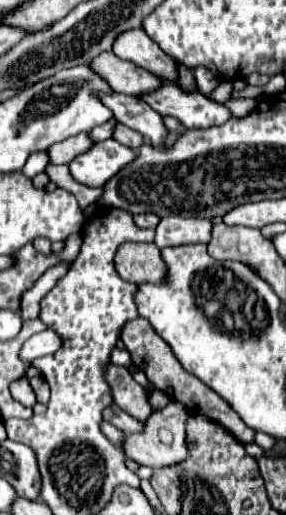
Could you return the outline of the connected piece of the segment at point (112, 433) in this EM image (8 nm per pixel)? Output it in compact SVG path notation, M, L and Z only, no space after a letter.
M103 420L103 422L101 422L101 428L103 428L103 434L105 434L113 444L119 446L119 444L123 442L123 436L125 436L125 434L123 434L121 430L117 430L113 424L109 424L109 422Z

